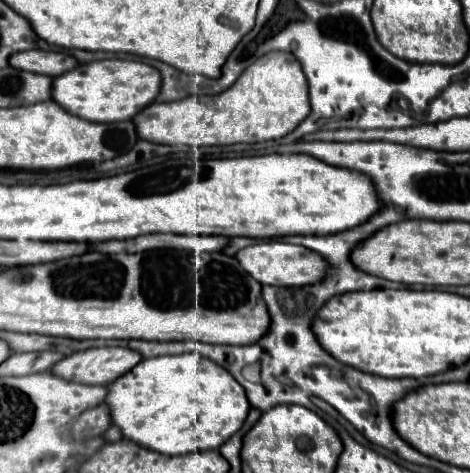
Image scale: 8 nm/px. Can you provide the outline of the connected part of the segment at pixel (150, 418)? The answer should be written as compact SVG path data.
M200 354L144 358L108 386L108 406L124 438L168 456L220 448L242 428L250 410L234 376Z

